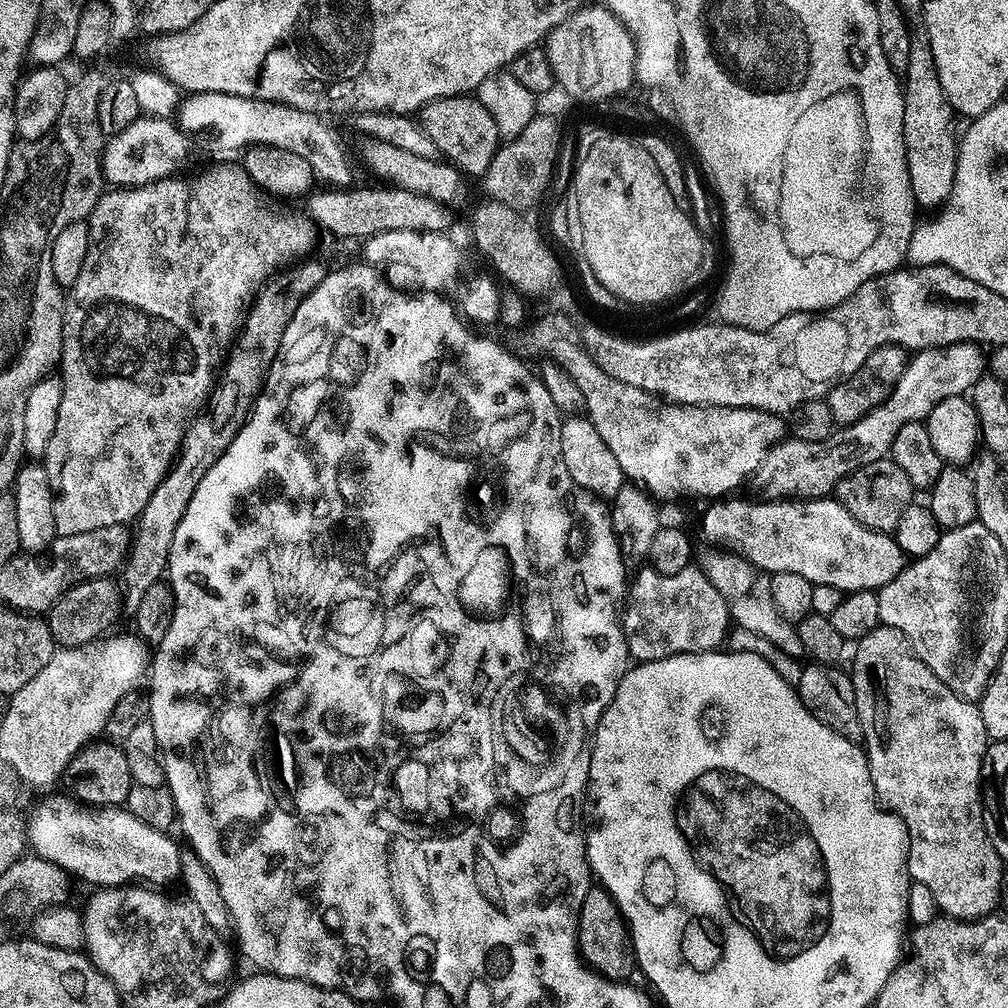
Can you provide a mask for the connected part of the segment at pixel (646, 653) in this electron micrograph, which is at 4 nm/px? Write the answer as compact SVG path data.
M644 566L627 589L622 623L629 657L636 662L661 660L687 652L711 652L727 641L730 631L727 600L700 566L689 566L686 570L678 570L678 574L662 574L651 566Z

